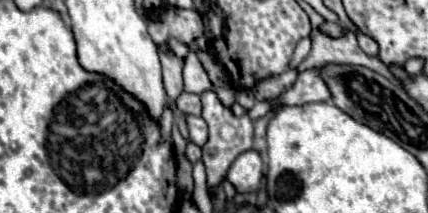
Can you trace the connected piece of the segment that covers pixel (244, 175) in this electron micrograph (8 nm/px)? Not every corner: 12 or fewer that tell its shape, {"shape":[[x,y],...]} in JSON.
{"shape":[[257,150],[235,158],[227,180],[239,194],[255,192],[263,176]]}

